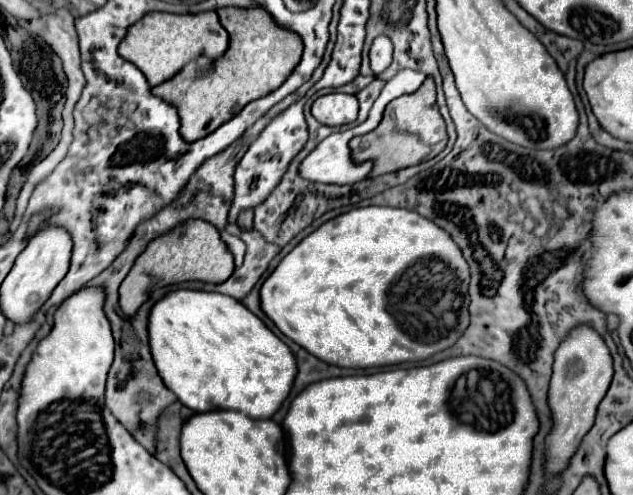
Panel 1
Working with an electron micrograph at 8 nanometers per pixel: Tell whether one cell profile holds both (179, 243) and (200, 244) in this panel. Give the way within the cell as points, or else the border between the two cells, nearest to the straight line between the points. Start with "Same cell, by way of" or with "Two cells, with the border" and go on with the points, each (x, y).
Same cell, by way of (189, 247)

